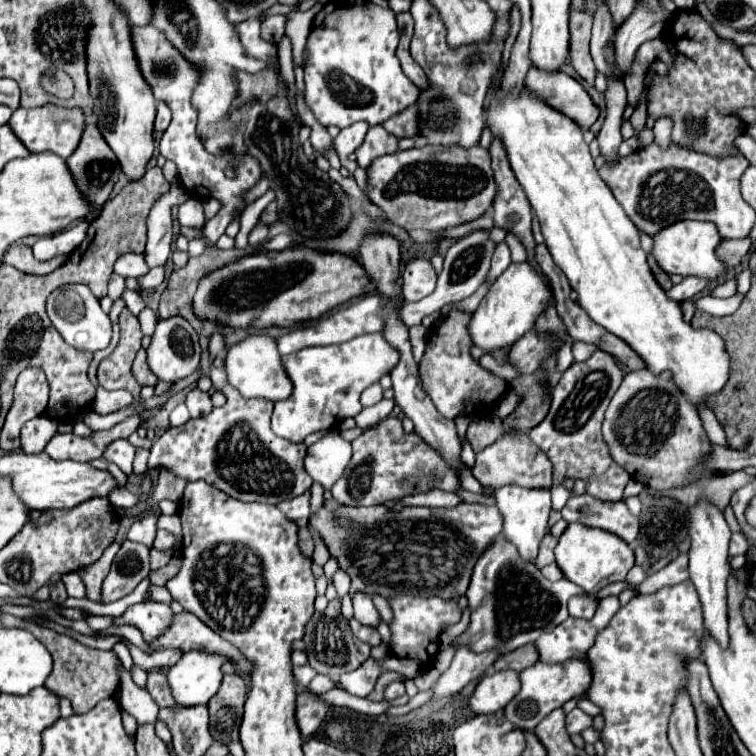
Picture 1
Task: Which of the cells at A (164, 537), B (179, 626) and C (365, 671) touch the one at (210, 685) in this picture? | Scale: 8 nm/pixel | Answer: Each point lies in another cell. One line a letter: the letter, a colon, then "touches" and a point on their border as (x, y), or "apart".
A: apart
B: touches (212, 651)
C: apart

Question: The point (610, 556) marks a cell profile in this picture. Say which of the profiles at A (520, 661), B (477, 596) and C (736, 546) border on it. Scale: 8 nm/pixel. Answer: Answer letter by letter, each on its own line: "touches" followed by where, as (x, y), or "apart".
A: apart
B: touches (575, 584)
C: apart

